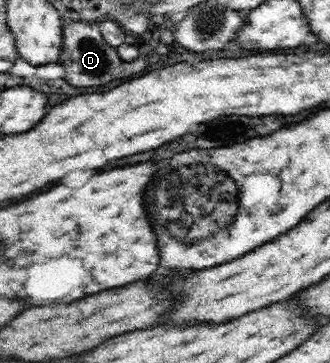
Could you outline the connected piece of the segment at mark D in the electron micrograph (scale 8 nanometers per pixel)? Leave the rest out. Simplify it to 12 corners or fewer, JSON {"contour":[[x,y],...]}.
{"contour":[[64,20],[58,62],[72,86],[134,78],[155,62],[124,62],[99,22]]}

